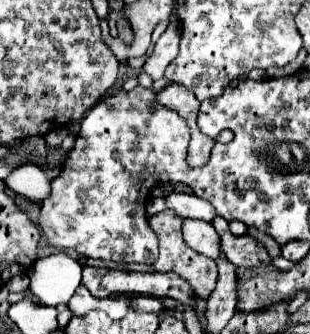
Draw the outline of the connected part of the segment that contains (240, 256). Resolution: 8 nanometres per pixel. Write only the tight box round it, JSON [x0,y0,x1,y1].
[212,216,272,268]

